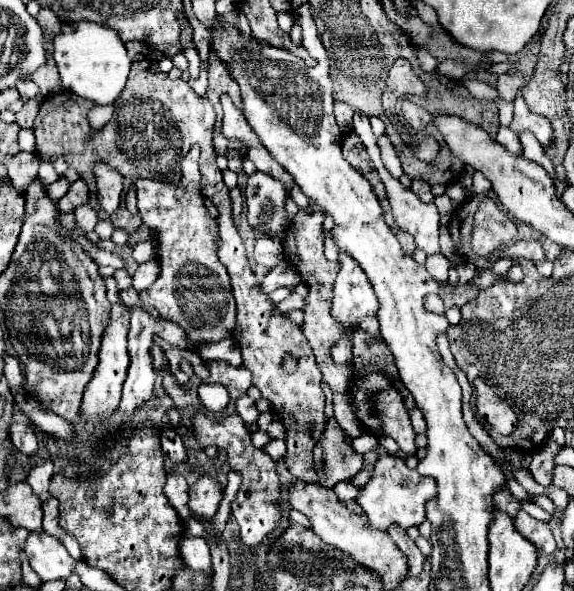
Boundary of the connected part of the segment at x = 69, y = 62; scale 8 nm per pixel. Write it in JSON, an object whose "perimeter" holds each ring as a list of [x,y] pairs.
{"perimeter":[[[92,21],[62,25],[58,37],[52,43],[52,51],[64,89],[98,105],[114,103],[116,97],[122,93],[130,71],[130,59],[120,35],[114,29]]]}

